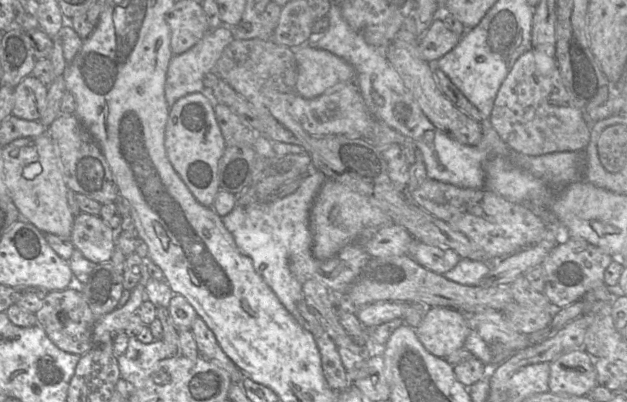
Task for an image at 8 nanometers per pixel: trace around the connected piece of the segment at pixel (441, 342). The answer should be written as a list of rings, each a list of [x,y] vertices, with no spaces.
[[[432,307],[415,331],[429,353],[444,359],[452,352],[463,348],[465,339],[472,330],[460,311]]]

